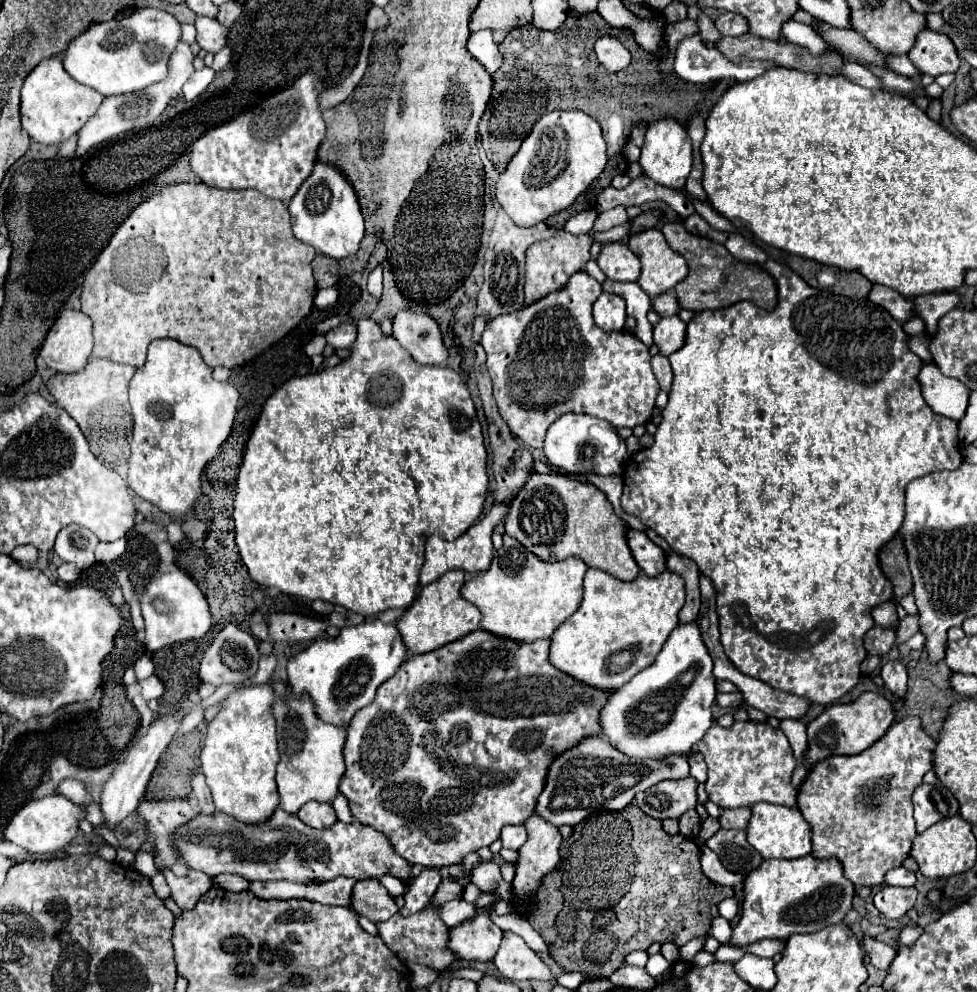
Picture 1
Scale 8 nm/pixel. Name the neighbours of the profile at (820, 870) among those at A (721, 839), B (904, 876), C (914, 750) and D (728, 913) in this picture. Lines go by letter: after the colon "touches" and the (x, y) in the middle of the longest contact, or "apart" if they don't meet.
A: touches (754, 868)
B: apart
C: touches (841, 866)
D: touches (738, 911)

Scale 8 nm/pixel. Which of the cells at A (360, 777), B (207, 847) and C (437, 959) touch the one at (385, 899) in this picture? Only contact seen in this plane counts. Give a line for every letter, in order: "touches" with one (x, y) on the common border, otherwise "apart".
A: apart
B: touches (366, 878)
C: touches (387, 919)

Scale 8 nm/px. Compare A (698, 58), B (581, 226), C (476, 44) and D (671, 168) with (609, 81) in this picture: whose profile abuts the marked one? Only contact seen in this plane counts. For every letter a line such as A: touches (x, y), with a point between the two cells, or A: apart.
A: touches (690, 82)
B: touches (576, 213)
C: touches (501, 58)
D: touches (672, 119)

